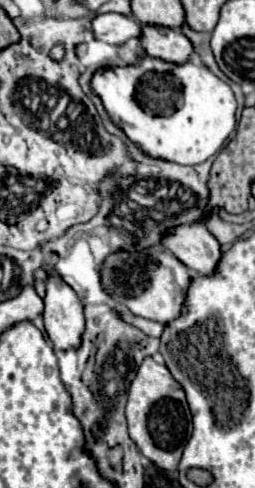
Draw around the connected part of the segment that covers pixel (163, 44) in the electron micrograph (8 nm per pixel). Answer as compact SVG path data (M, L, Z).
M141 26L139 44L149 56L175 62L175 64L187 62L189 54L193 52L191 42L181 34L179 28Z

